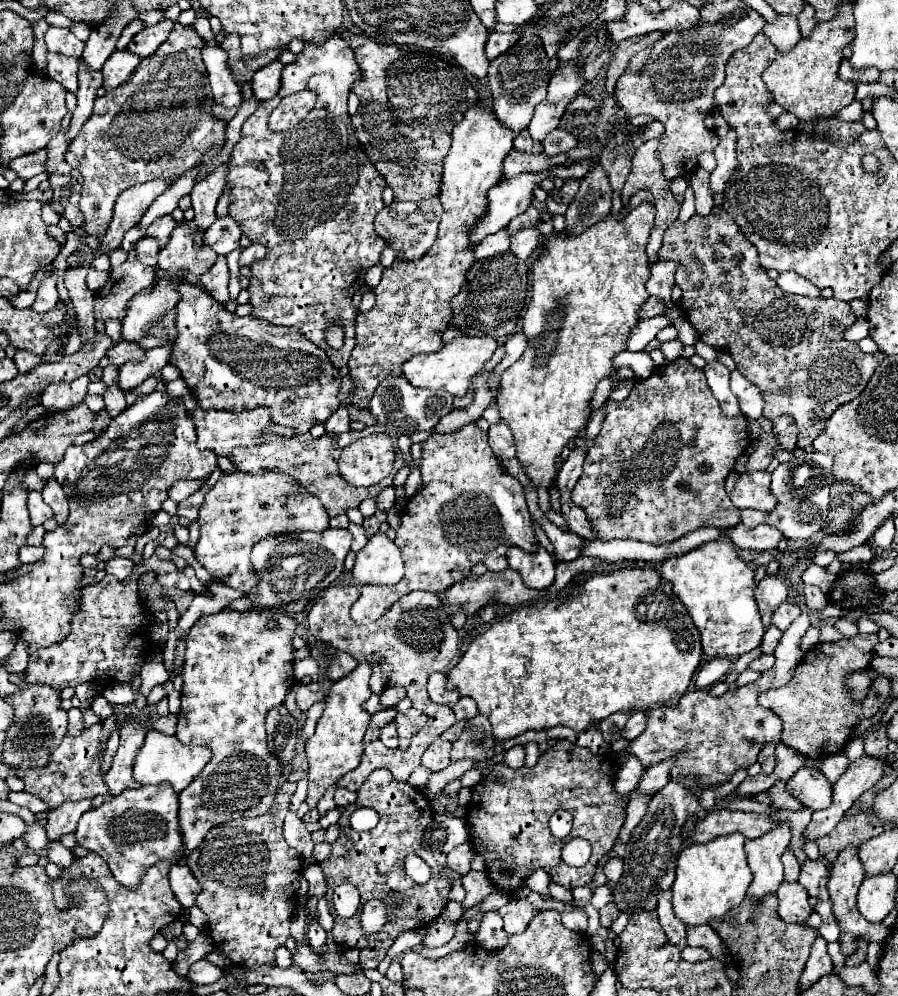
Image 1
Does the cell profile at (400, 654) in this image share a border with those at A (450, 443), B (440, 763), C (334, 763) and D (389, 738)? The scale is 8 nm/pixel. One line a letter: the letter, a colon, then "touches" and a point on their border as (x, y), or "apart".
A: touches (388, 609)
B: touches (427, 748)
C: touches (353, 768)
D: touches (386, 745)

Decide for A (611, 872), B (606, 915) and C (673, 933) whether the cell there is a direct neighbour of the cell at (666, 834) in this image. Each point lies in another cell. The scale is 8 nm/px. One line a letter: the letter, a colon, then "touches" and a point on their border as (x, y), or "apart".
A: touches (622, 870)
B: touches (616, 906)
C: touches (656, 895)

